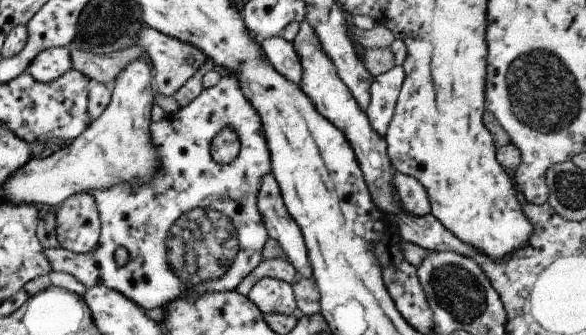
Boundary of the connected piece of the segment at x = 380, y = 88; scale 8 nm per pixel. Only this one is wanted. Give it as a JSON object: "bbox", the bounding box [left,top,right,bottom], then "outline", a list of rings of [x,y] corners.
{"bbox":[365,65,403,137],"outline":[[[395,65],[386,73],[373,77],[369,85],[369,105],[365,116],[377,137],[385,137],[403,79],[403,69]]]}

